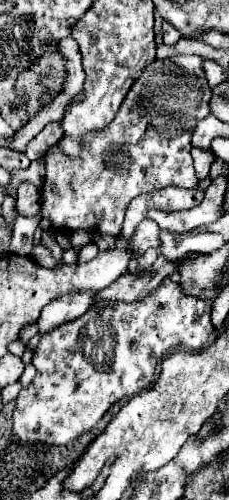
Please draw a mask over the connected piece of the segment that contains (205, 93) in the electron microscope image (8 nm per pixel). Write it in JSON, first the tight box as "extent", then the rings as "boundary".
{"extent":[41,56,211,236],"boundary":[[[185,56],[183,62],[153,62],[147,66],[141,74],[141,78],[133,84],[133,90],[129,90],[125,102],[121,104],[121,110],[117,112],[117,118],[105,130],[97,130],[91,134],[85,134],[83,150],[77,156],[65,156],[57,146],[49,150],[45,156],[47,174],[43,180],[43,202],[41,202],[41,214],[43,218],[49,218],[53,222],[53,228],[59,230],[77,230],[95,228],[97,232],[117,236],[123,226],[125,210],[133,198],[137,198],[143,192],[161,190],[167,186],[179,186],[179,188],[193,188],[199,184],[195,170],[193,170],[193,158],[189,154],[191,150],[191,134],[201,118],[209,114],[209,100],[211,90],[207,86],[205,70],[203,70],[203,58],[199,56]]]}

